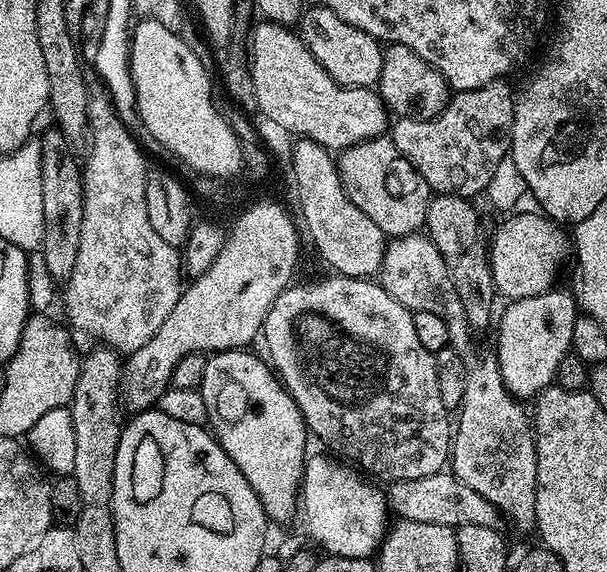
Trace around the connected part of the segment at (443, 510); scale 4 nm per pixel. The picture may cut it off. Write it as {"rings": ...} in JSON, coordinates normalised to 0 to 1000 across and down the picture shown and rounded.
{"rings":[[[727,823],[715,830],[695,830],[695,837],[669,837],[649,841],[638,850],[641,892],[661,911],[680,911],[682,914],[722,914],[728,921],[741,921],[753,927],[761,918],[781,921],[807,921],[824,925],[827,899],[787,858],[768,851],[753,837],[743,823]]]}

